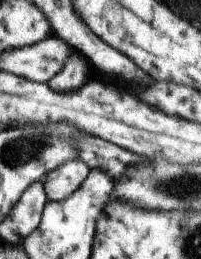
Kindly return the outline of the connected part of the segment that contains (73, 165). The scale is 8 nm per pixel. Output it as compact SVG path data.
M82 159L65 162L44 178L44 192L48 201L62 202L82 186L88 178L89 168Z

